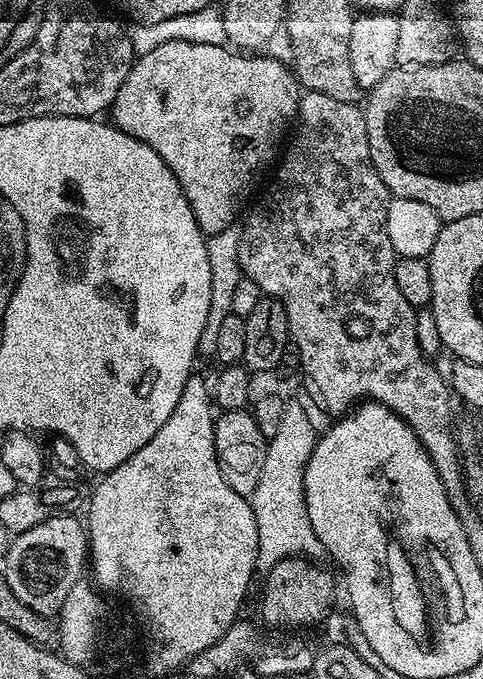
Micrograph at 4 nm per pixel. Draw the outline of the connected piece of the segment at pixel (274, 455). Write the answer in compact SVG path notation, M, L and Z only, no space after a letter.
M296 398L289 399L282 410L282 418L278 422L278 430L267 437L268 449L266 462L262 462L262 474L258 477L258 486L254 486L254 494L250 503L254 510L254 522L258 526L258 558L257 573L266 574L278 562L289 556L312 554L320 548L318 534L314 534L314 526L310 526L310 518L306 514L306 498L304 497L304 475L306 462L314 450L318 435L306 412L302 410Z

